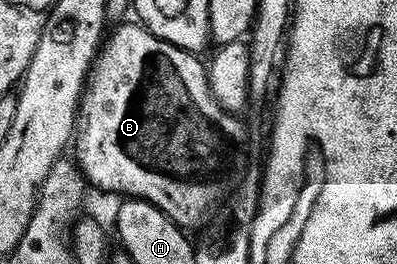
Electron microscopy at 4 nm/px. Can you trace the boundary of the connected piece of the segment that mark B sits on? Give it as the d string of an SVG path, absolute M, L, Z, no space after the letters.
M116 24L112 28L115 30L112 33L110 30L106 34L101 48L96 52L94 61L91 62L91 69L87 72L87 79L83 86L83 95L79 99L77 132L73 137L73 149L75 145L73 157L83 172L84 178L90 184L92 181L97 188L104 189L107 193L127 193L123 195L131 199L148 201L150 205L157 206L170 221L174 221L184 230L191 231L194 225L202 226L208 214L232 192L237 181L237 174L248 164L247 140L249 140L249 134L247 127L236 114L227 112L217 103L207 82L207 65L199 62L200 58L196 54L179 49L173 43L165 43L159 37L154 37L149 30L143 28L142 24L127 24Z

